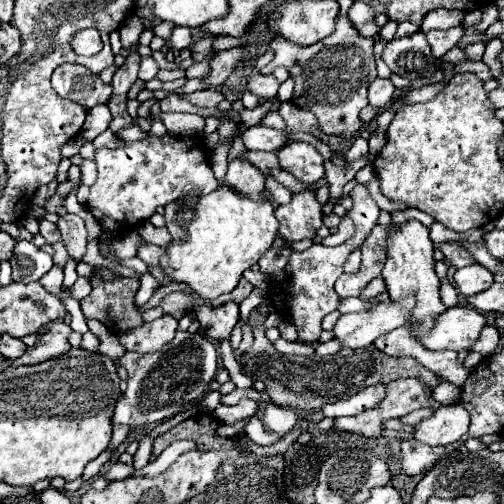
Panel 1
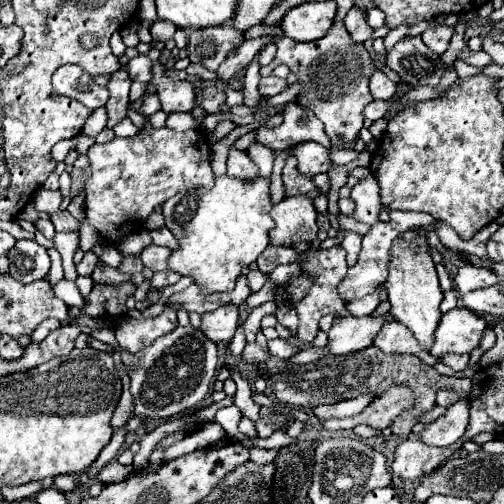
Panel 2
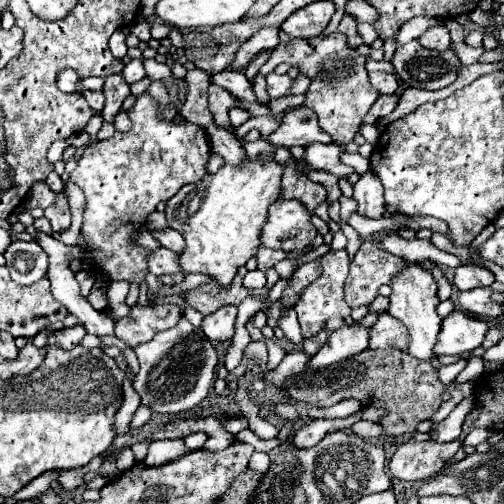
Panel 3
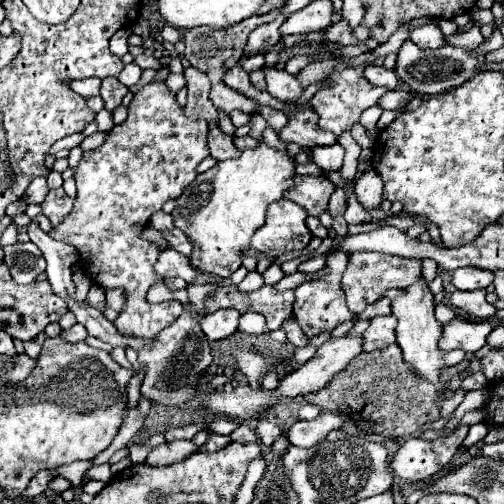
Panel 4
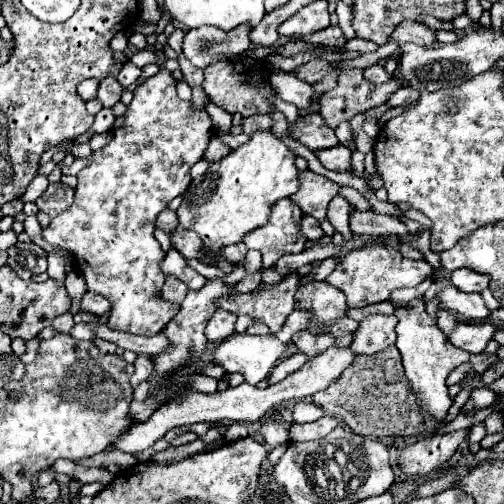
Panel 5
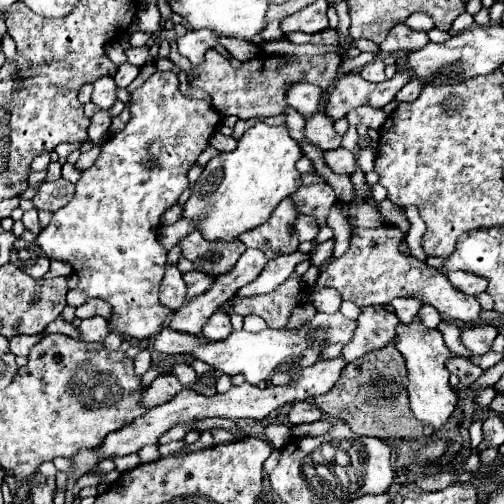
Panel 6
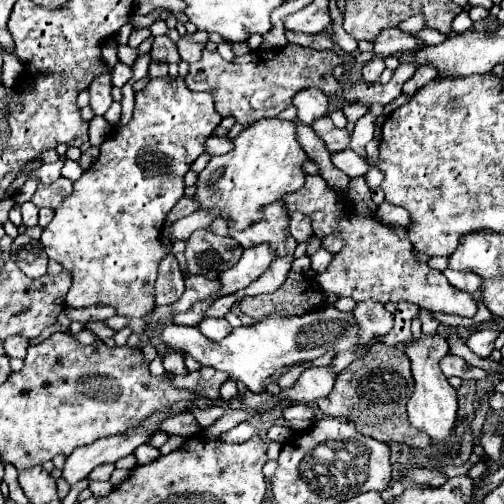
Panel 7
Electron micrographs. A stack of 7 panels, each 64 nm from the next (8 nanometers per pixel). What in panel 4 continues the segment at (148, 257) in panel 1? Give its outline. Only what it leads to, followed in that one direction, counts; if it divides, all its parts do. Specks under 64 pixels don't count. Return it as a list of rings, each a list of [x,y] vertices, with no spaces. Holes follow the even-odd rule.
[[[172,248],[160,252],[160,260],[156,260],[156,272],[162,278],[180,276],[188,284],[196,284],[196,276],[198,276],[198,270],[194,270],[190,266],[190,260],[186,256],[180,256],[180,252],[176,252]]]

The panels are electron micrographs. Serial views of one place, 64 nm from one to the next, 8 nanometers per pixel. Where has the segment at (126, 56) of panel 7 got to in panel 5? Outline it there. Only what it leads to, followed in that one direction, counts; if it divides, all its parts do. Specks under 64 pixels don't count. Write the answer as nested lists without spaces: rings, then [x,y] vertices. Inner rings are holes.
[[[138,50],[138,52],[134,52],[132,54],[132,58],[130,58],[136,66],[144,66],[144,64],[148,64],[148,62],[156,62],[156,54],[152,52],[152,50]]]

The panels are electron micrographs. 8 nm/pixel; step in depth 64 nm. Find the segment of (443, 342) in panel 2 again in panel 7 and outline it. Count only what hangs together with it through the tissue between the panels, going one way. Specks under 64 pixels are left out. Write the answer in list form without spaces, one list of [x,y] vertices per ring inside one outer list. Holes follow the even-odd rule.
[[[480,330],[480,332],[474,332],[474,334],[468,338],[466,346],[468,346],[474,354],[478,354],[480,358],[488,358],[488,356],[492,354],[492,350],[494,350],[496,338],[498,338],[498,332],[496,332],[496,330]]]

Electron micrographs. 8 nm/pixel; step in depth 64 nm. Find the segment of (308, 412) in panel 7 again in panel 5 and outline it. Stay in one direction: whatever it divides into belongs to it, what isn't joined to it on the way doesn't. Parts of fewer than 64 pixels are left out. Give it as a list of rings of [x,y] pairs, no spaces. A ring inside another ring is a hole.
[[[298,402],[294,406],[294,410],[292,410],[292,420],[298,422],[298,424],[302,424],[302,422],[314,422],[320,416],[322,416],[322,410],[316,404],[312,404],[312,402]]]

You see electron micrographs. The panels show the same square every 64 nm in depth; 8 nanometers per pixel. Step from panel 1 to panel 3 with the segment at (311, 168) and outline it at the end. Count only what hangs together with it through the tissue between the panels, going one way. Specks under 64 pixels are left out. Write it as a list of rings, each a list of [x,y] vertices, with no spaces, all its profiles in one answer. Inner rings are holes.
[[[310,144],[306,146],[306,154],[304,154],[304,162],[310,166],[310,168],[318,168],[318,170],[326,170],[326,172],[332,172],[336,176],[350,176],[354,170],[344,166],[342,160],[342,148],[338,144]]]

